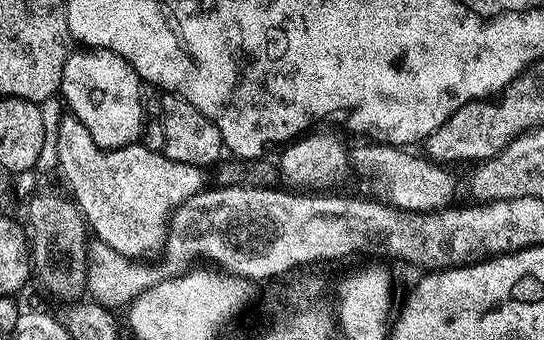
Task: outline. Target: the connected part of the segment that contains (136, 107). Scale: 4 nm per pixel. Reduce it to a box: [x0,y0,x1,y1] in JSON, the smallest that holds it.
[61,47,144,149]

